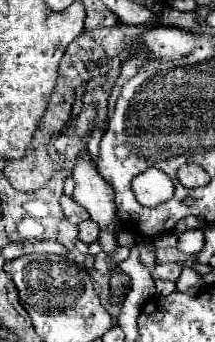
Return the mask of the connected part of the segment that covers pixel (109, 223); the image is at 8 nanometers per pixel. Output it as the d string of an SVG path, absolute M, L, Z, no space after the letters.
M87 151L79 153L79 161L73 169L73 179L75 179L73 201L85 207L91 219L99 223L101 227L99 241L103 245L103 251L113 253L117 249L115 233L121 229L117 221L115 205L111 201L113 193L111 193L111 187L97 173L97 167L91 163L91 157Z

